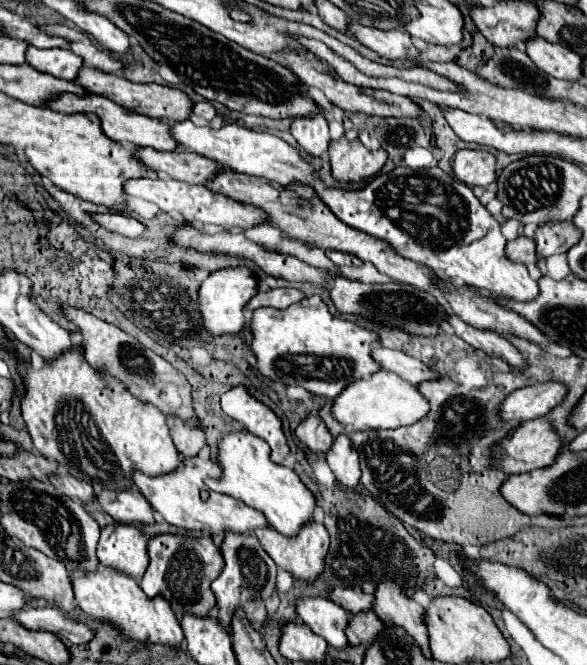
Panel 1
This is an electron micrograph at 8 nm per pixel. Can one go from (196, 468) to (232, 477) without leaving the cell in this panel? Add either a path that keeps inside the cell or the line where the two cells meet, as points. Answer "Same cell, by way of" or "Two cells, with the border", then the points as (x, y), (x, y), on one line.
Two cells, with the border (218, 462), (220, 468), (222, 468), (222, 477), (218, 479), (208, 478), (206, 484), (213, 491), (235, 497)

